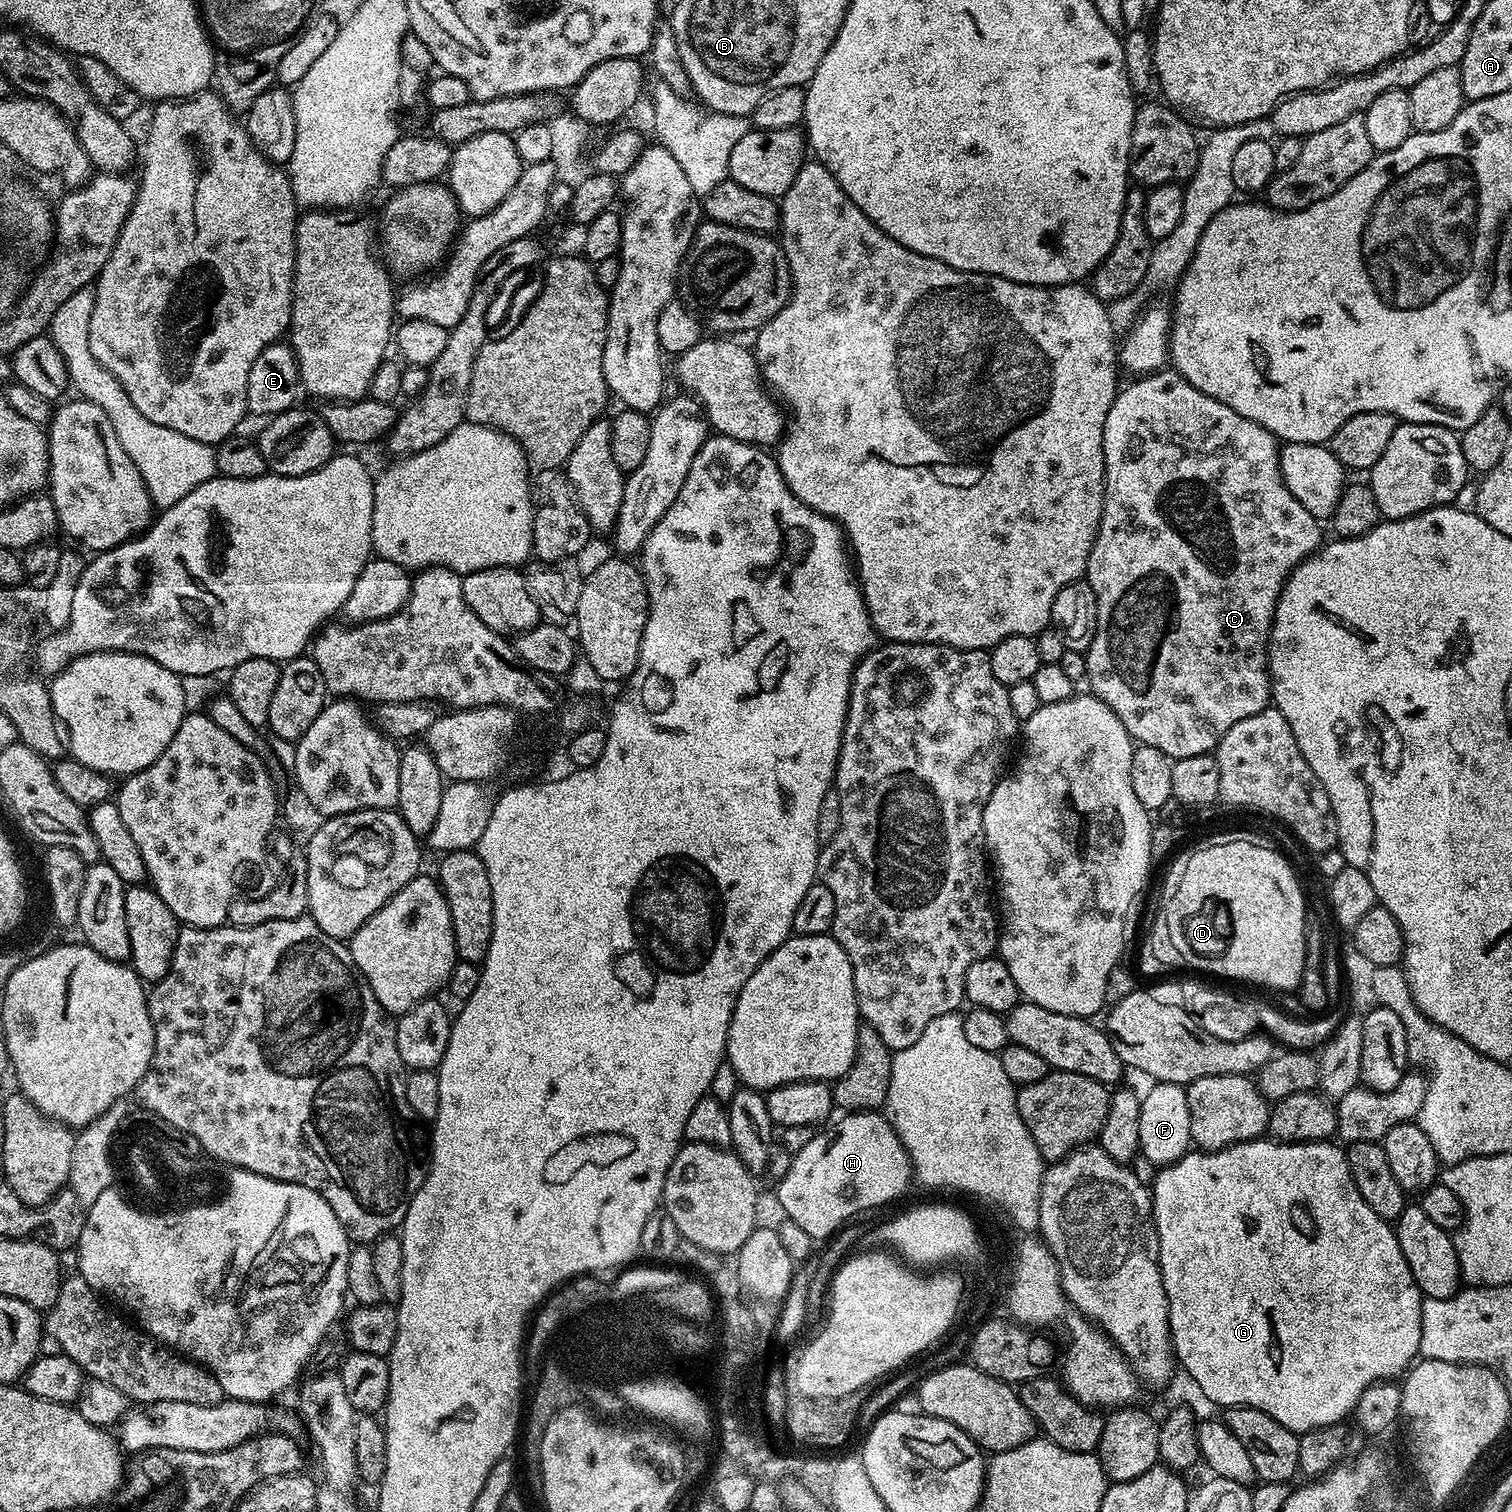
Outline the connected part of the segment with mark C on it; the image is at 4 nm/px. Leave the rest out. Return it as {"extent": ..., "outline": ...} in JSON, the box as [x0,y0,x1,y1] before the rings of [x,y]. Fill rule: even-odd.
{"extent":[1086,370,1321,760],"outline":[[[1161,370],[1141,375],[1133,384],[1117,391],[1114,402],[1106,414],[1104,427],[1104,505],[1102,518],[1088,556],[1088,585],[1096,595],[1096,629],[1086,659],[1091,695],[1098,697],[1126,726],[1136,744],[1158,746],[1162,754],[1173,760],[1194,758],[1215,753],[1218,742],[1242,718],[1250,718],[1269,707],[1272,685],[1268,683],[1268,635],[1276,600],[1284,588],[1284,581],[1304,559],[1321,547],[1321,521],[1290,494],[1280,473],[1281,445],[1258,422],[1242,418],[1238,410],[1222,406],[1210,394],[1202,394],[1182,374],[1175,370]]]}

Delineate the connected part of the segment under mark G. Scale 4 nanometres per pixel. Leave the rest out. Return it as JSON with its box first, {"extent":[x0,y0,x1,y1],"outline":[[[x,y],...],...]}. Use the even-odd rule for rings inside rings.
{"extent":[1150,1138,1421,1434],"outline":[[[1261,1138],[1231,1144],[1228,1148],[1190,1150],[1181,1160],[1163,1165],[1150,1185],[1156,1259],[1162,1274],[1162,1286],[1166,1290],[1168,1329],[1175,1363],[1188,1371],[1197,1390],[1210,1403],[1221,1404],[1224,1410],[1257,1408],[1270,1414],[1274,1422],[1282,1422],[1282,1426],[1297,1434],[1341,1423],[1344,1415],[1355,1409],[1366,1386],[1407,1373],[1420,1356],[1421,1290],[1414,1282],[1414,1274],[1410,1274],[1410,1266],[1406,1266],[1406,1254],[1402,1254],[1402,1246],[1398,1246],[1395,1227],[1389,1221],[1378,1218],[1378,1214],[1366,1206],[1362,1194],[1358,1194],[1345,1149],[1339,1146],[1339,1143],[1326,1140],[1286,1144]]]}

